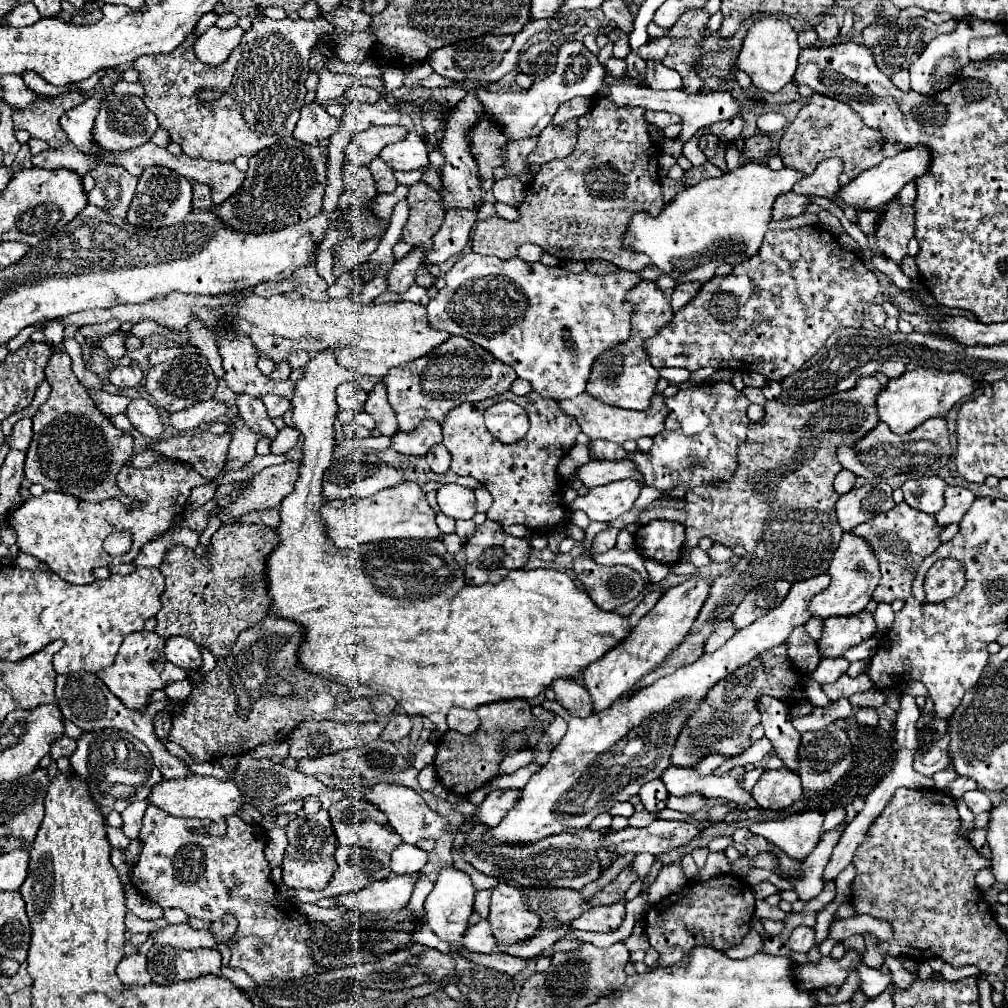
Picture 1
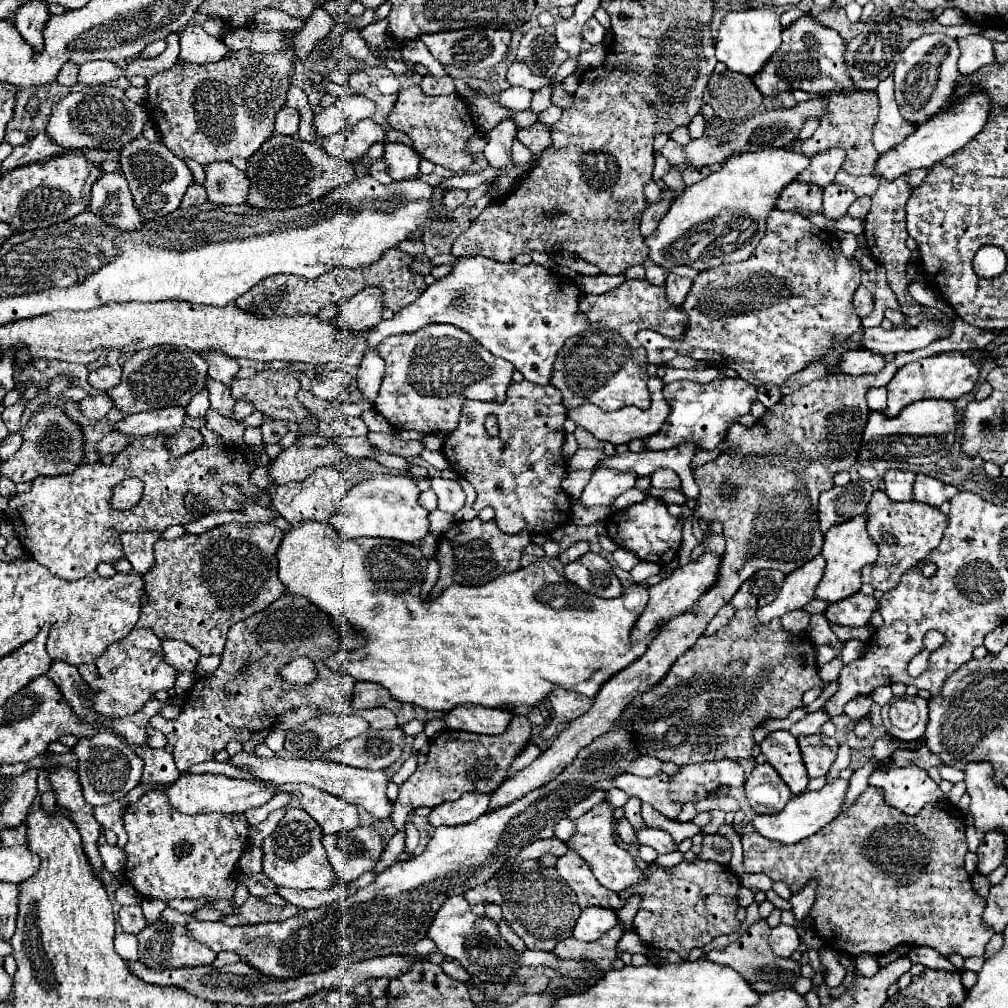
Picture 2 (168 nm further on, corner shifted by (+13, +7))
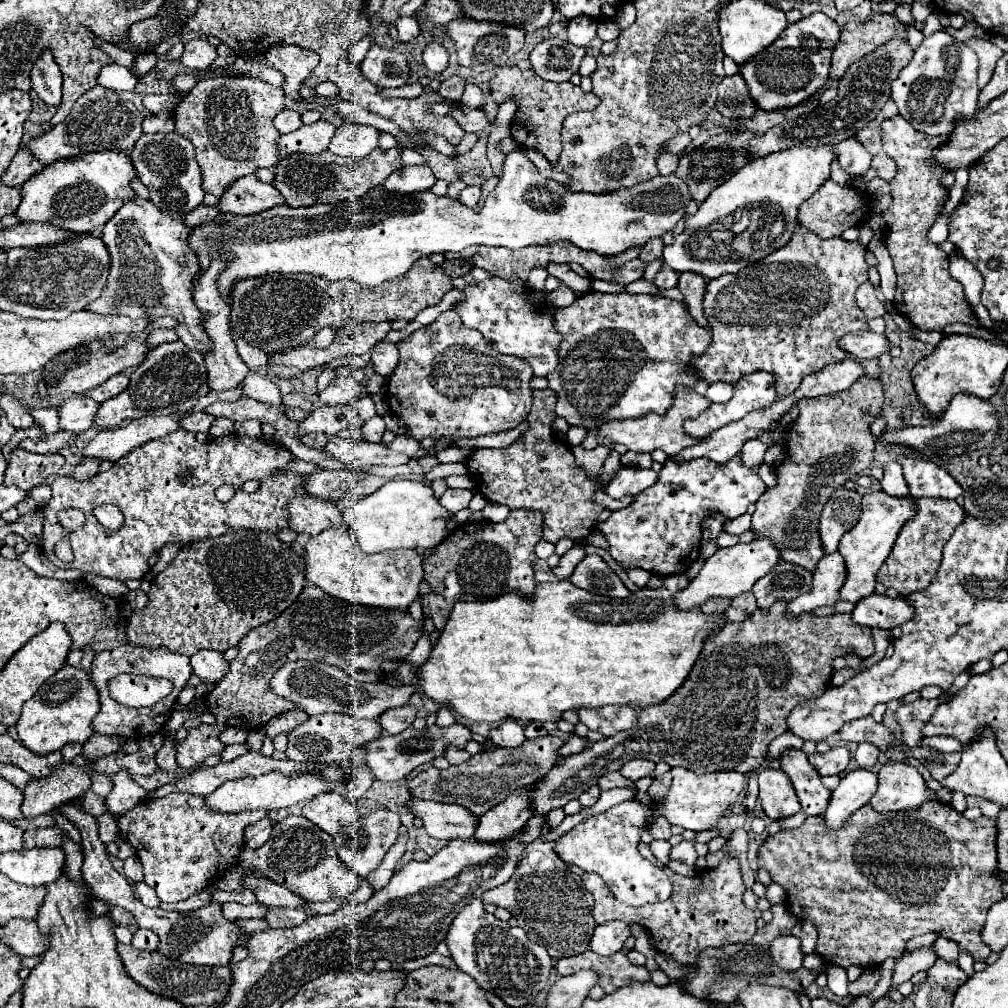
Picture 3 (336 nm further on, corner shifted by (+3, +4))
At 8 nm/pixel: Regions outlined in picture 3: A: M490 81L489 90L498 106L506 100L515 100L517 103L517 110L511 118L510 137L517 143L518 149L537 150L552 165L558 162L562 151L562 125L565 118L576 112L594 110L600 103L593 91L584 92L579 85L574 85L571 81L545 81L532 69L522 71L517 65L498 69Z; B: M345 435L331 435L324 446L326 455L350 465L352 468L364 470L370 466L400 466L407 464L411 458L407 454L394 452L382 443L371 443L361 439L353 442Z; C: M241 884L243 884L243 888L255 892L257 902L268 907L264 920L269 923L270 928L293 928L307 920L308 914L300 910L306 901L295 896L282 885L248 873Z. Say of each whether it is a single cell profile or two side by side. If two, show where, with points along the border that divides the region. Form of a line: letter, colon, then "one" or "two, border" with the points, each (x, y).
A: one
B: one
C: two, border (268, 907), (277, 906), (299, 909)

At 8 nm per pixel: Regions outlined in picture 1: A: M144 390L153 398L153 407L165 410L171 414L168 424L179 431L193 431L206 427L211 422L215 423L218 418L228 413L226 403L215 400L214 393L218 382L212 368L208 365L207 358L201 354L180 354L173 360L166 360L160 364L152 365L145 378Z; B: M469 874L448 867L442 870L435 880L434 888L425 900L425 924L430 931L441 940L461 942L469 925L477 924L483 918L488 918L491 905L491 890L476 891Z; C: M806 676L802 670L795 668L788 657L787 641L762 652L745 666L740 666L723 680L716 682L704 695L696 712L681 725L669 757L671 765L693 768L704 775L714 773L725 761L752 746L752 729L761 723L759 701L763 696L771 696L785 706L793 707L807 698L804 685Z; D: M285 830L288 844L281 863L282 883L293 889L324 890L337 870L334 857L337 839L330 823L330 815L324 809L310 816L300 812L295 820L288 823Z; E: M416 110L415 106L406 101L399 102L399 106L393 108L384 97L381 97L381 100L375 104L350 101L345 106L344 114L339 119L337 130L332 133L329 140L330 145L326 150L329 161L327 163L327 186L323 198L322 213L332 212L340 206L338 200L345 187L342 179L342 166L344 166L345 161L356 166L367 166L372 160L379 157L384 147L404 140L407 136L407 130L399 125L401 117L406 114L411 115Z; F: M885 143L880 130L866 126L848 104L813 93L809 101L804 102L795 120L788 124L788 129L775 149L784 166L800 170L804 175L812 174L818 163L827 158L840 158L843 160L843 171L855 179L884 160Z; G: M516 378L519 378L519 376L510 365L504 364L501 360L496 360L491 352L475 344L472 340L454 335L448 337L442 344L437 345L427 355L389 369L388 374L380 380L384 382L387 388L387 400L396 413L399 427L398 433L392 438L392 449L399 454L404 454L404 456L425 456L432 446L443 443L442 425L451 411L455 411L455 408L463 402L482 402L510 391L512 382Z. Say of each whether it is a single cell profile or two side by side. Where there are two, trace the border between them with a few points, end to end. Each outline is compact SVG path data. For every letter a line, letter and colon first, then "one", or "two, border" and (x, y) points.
A: two, border (212, 398), (193, 403), (171, 414)
B: two, border (477, 892), (474, 895), (472, 912), (468, 919), (469, 924)
C: two, border (729, 758), (720, 754), (708, 754), (692, 767)
D: one
E: two, border (398, 125), (372, 126), (360, 131), (343, 149), (342, 153), (345, 160)
F: one
G: two, border (441, 426), (434, 420), (424, 420), (411, 431), (399, 431)

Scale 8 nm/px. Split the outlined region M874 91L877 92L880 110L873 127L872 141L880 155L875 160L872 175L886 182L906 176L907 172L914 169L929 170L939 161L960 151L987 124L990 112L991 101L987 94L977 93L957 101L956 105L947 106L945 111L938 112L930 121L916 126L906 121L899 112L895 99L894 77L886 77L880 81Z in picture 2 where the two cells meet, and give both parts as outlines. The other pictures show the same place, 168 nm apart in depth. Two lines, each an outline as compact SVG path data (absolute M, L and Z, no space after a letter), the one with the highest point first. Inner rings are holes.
M886 77L880 81L874 91L877 92L880 110L873 127L872 141L876 151L882 154L911 136L916 125L906 121L899 112L895 99L894 77Z
M977 93L966 96L957 101L956 105L947 106L945 111L935 114L930 121L916 126L915 132L911 133L903 142L898 143L893 149L879 155L874 163L874 172L877 178L891 182L898 177L906 176L907 172L918 168L929 170L939 161L960 151L973 139L977 133L987 124L991 101L987 94Z

